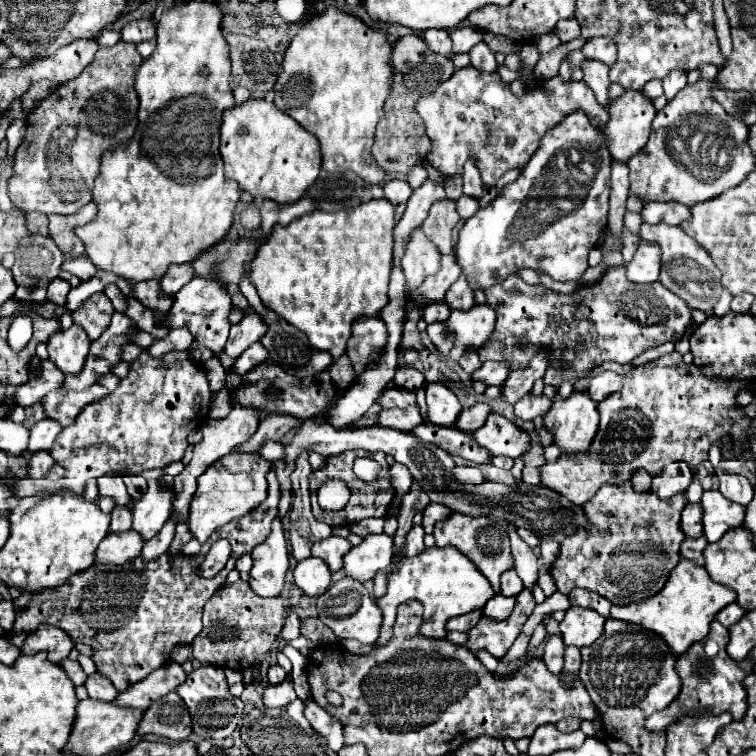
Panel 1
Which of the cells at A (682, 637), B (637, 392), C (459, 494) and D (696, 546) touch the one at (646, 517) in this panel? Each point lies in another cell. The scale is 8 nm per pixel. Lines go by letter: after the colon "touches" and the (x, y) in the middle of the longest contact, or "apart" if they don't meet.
A: touches (653, 595)
B: touches (602, 486)
C: touches (578, 528)
D: touches (679, 549)

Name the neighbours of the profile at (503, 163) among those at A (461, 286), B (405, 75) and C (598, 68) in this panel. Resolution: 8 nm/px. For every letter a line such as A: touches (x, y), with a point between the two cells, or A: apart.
A: apart
B: touches (422, 118)
C: touches (594, 94)

